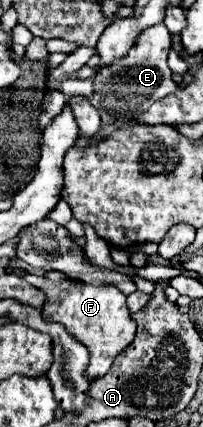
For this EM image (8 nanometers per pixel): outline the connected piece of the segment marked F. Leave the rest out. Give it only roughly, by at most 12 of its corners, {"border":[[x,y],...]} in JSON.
{"border":[[66,278],[42,288],[44,318],[88,350],[88,378],[104,376],[136,324],[114,284]]}

